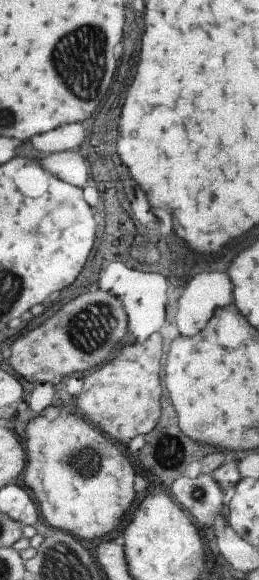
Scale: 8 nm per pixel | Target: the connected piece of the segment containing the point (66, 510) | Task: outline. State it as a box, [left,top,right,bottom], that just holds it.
[24,414,137,540]

